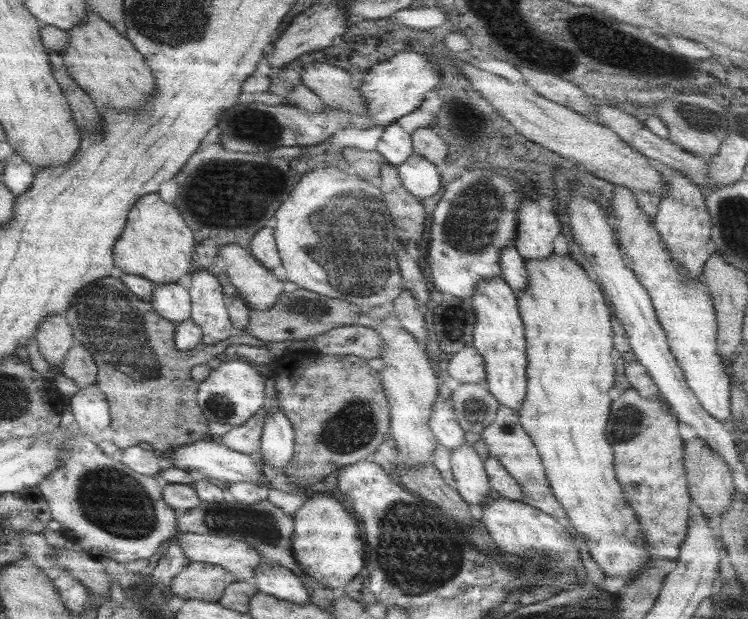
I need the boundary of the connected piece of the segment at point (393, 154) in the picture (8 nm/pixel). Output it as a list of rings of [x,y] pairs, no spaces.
[[[391,124],[383,130],[383,136],[381,136],[375,152],[379,152],[387,164],[397,168],[413,154],[411,134],[403,132],[397,124]]]

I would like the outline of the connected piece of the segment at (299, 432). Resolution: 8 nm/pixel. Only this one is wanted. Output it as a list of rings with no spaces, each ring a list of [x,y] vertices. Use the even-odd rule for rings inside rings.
[[[285,352],[271,364],[269,380],[275,384],[275,396],[279,410],[287,416],[295,432],[295,450],[289,466],[283,470],[295,484],[311,486],[321,478],[333,474],[341,466],[351,466],[365,460],[369,454],[379,450],[379,444],[389,434],[389,400],[381,386],[381,374],[375,372],[367,360],[353,356],[321,356],[305,352]]]

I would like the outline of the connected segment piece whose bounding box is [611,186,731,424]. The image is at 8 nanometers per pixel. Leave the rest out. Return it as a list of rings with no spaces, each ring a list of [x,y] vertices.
[[[615,186],[611,206],[617,218],[623,256],[631,258],[631,270],[639,278],[639,284],[651,296],[653,308],[659,316],[659,326],[665,330],[671,354],[679,362],[679,370],[685,376],[687,388],[695,394],[701,408],[713,420],[725,424],[727,420],[731,420],[731,384],[727,366],[715,352],[715,316],[705,286],[701,284],[701,280],[685,286],[683,274],[677,270],[677,266],[673,266],[669,252],[659,242],[659,234],[655,232],[653,224],[649,224],[647,216],[641,214],[641,210],[637,208],[633,192],[623,186]]]

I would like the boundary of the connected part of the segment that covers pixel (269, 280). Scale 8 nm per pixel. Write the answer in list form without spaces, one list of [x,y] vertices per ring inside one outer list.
[[[225,246],[219,256],[227,264],[227,278],[237,290],[237,298],[247,304],[249,312],[269,312],[283,294],[283,282],[241,246]]]

